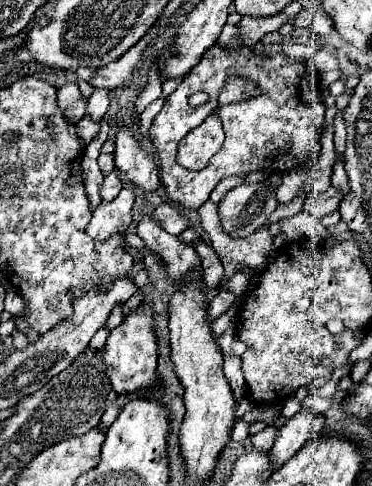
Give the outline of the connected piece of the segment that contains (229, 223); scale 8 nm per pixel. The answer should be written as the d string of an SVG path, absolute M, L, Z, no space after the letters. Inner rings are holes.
M267 183L239 185L231 189L219 203L221 227L231 239L249 237L261 225L267 223L269 215L277 209L275 191Z

